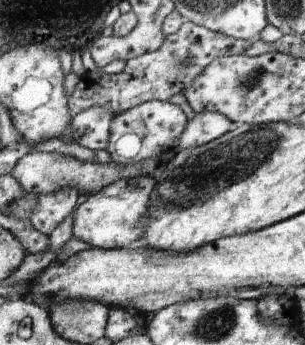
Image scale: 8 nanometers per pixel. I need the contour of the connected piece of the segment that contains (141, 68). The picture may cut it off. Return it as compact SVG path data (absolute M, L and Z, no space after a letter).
M187 20L179 32L166 35L159 50L126 61L126 67L120 73L107 74L100 70L85 72L69 99L73 119L85 110L92 111L95 106L105 106L119 115L147 101L167 101L171 96L189 90L193 82L205 72L205 68L216 60L243 55L250 46L249 42L253 45L254 40L230 37Z

